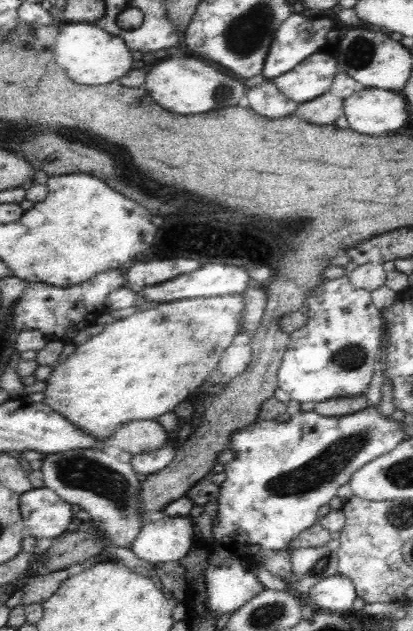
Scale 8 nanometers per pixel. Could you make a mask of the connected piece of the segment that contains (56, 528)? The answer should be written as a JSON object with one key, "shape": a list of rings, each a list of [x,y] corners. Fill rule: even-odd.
{"shape":[[[33,488],[20,496],[20,511],[23,515],[23,536],[57,538],[63,534],[74,513],[71,505],[49,488]]]}

